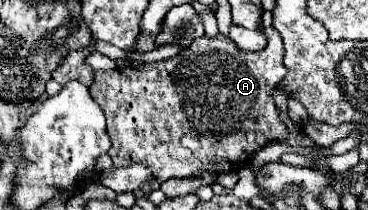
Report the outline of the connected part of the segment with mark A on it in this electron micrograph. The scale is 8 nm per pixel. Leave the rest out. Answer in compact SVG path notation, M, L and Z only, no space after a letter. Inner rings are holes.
M268 27L268 45L262 51L242 51L230 37L200 37L178 55L146 63L142 69L112 69L94 71L90 85L92 99L102 107L108 123L112 147L108 155L114 167L128 167L132 163L148 165L162 183L170 177L194 177L202 169L212 173L238 171L248 163L254 151L270 141L284 139L284 125L280 125L278 109L272 99L272 89L286 77L284 45L274 27Z

